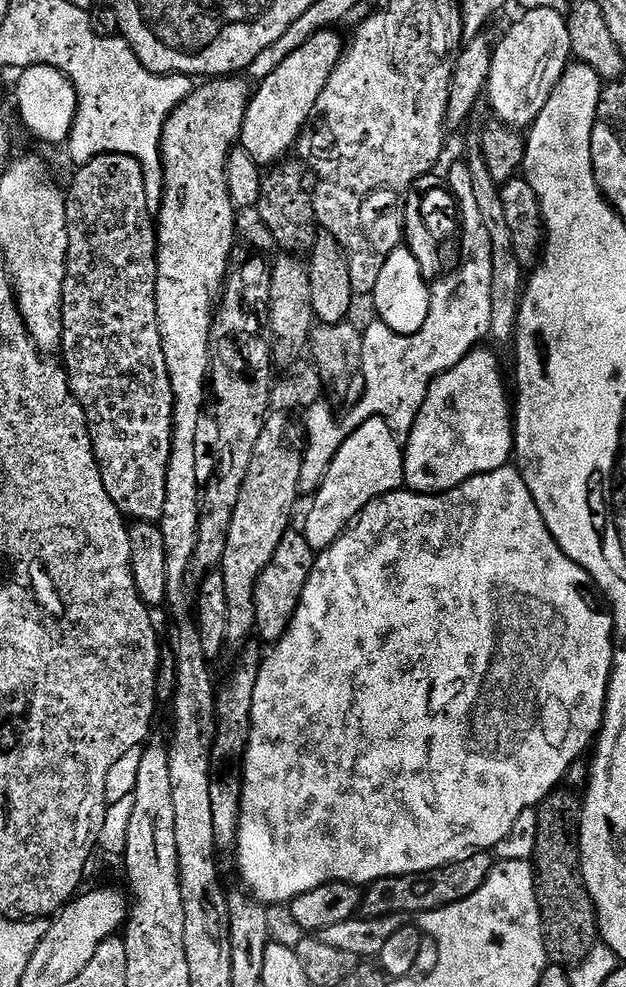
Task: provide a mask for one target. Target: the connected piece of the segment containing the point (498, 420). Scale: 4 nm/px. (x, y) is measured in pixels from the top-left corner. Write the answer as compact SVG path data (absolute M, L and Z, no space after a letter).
M477 346L458 366L437 376L422 402L422 410L418 410L418 418L403 449L404 483L413 492L448 492L471 476L505 467L514 456L514 404L499 358L487 352L484 346Z

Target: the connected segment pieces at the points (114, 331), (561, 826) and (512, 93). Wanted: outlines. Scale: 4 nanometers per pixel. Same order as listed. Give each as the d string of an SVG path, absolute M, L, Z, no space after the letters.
M107 152L101 156L96 156L90 162L79 165L75 169L76 177L72 180L72 185L66 188L66 203L68 206L68 261L66 262L66 278L64 279L64 289L62 290L62 322L64 323L64 343L62 345L62 363L68 374L68 385L72 387L72 392L76 396L76 401L82 406L82 410L88 419L88 433L92 439L92 449L96 455L96 461L100 467L102 474L102 486L106 486L106 494L110 494L110 498L114 502L114 506L118 506L118 510L129 521L150 520L158 522L162 518L162 506L166 506L166 474L168 473L168 463L170 462L170 450L172 449L172 415L174 414L174 394L170 386L170 374L166 370L166 354L162 354L162 338L158 330L158 310L156 309L156 225L154 216L147 206L146 185L143 177L144 167L133 158L126 154L114 154Z
M557 790L536 808L538 846L531 862L535 867L538 910L544 927L545 950L553 964L575 966L598 943L596 907L580 872L580 809L582 800L572 792Z
M530 9L495 45L486 100L492 103L495 119L517 130L527 130L542 114L554 86L573 59L570 30L565 13L552 9Z

